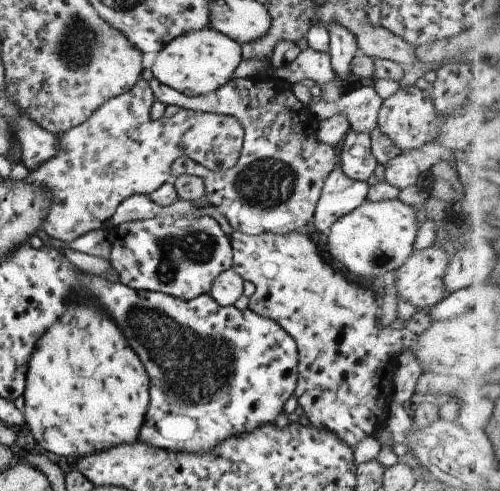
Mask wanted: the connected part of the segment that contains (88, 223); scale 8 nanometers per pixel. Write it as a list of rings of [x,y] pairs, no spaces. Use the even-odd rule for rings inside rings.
[[[139,78],[128,92],[103,102],[82,124],[60,135],[54,135],[59,142],[57,153],[30,171],[25,179],[27,183],[34,183],[48,190],[47,197],[51,200],[51,205],[41,229],[49,238],[67,243],[90,230],[103,228],[114,209],[127,196],[149,195],[162,183],[167,182],[171,164],[178,157],[187,156],[211,171],[226,170],[236,164],[243,141],[243,126],[239,120],[224,114],[184,109],[170,117],[162,116],[152,120],[149,112],[153,101],[149,83]]]

